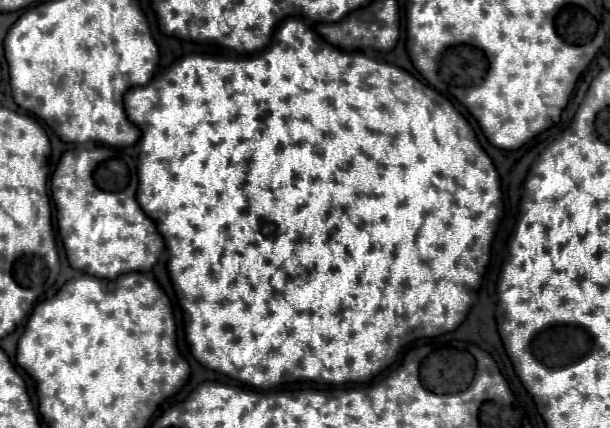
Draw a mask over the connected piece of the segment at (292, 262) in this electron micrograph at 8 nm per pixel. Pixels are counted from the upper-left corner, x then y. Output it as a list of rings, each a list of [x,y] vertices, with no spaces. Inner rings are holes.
[[[289,19],[277,31],[275,45],[259,55],[245,55],[245,57],[229,59],[229,57],[221,57],[221,55],[209,57],[209,55],[190,54],[180,59],[166,73],[154,76],[149,85],[133,87],[123,97],[125,113],[127,113],[129,121],[135,127],[139,127],[139,131],[141,131],[141,141],[139,141],[141,153],[139,153],[139,169],[137,169],[137,175],[139,175],[137,201],[139,201],[141,209],[145,211],[145,215],[157,225],[159,233],[163,235],[163,239],[167,243],[167,251],[171,255],[169,265],[167,265],[169,277],[171,277],[173,289],[179,297],[179,307],[183,311],[185,339],[187,339],[189,351],[201,365],[205,365],[213,371],[219,371],[231,379],[237,379],[241,383],[261,387],[261,389],[273,389],[277,385],[293,383],[293,381],[319,381],[319,383],[337,383],[337,385],[341,385],[341,383],[369,383],[397,359],[397,353],[405,347],[405,343],[409,339],[415,339],[415,329],[417,329],[417,339],[435,337],[435,335],[455,331],[464,321],[467,311],[471,307],[471,295],[469,295],[467,287],[478,287],[487,269],[491,239],[493,239],[495,225],[497,225],[497,219],[501,213],[499,175],[497,175],[491,159],[487,157],[487,153],[477,143],[477,137],[475,137],[473,129],[469,127],[467,119],[443,95],[439,95],[431,87],[423,85],[419,79],[415,79],[413,75],[409,75],[407,71],[403,71],[399,67],[369,59],[365,53],[359,53],[359,51],[353,51],[353,53],[339,51],[337,47],[329,45],[327,41],[317,41],[317,39],[321,39],[321,37],[317,33],[313,33],[309,27],[305,27],[299,19]]]

